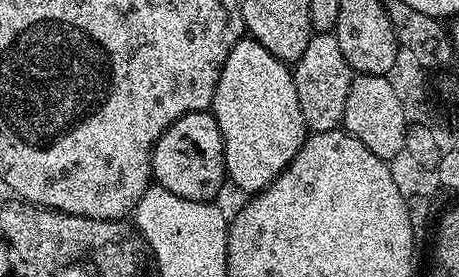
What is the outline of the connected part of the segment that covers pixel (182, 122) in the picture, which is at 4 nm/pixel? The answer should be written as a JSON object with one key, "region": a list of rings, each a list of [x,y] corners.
{"region":[[[212,111],[189,112],[180,116],[153,145],[152,179],[160,187],[192,200],[214,199],[213,195],[226,183],[225,143]]]}

